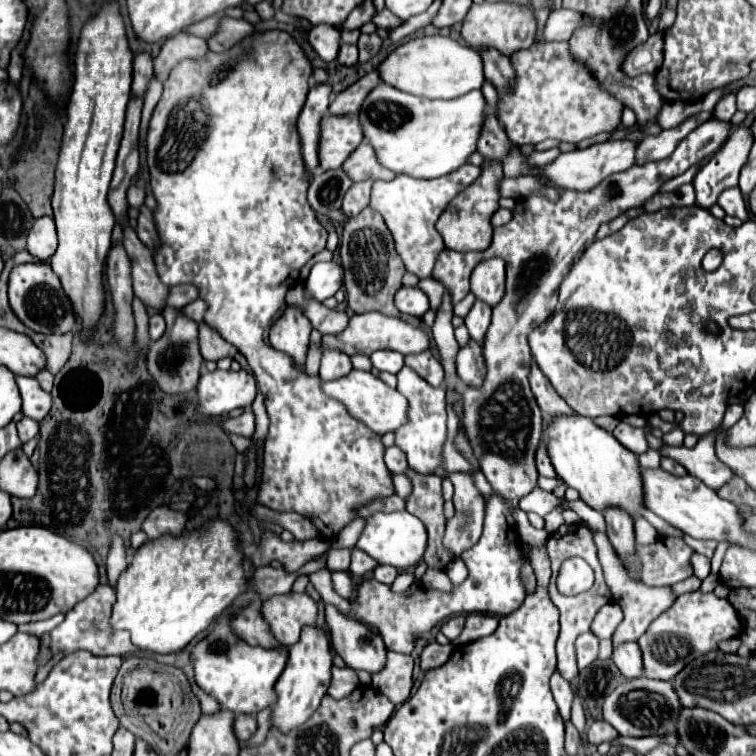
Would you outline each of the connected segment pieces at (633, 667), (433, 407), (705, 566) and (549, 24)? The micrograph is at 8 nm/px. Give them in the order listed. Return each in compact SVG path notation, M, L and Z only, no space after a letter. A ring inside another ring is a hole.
M624 643L624 647L616 649L616 655L612 655L612 659L626 679L644 677L644 661L638 643Z
M402 367L398 371L398 393L408 399L408 423L394 431L394 445L406 453L408 465L420 473L434 473L440 467L440 451L446 439L446 405L444 387L428 385L416 371Z
M696 553L696 555L692 557L692 567L694 567L694 575L696 575L698 579L706 579L708 573L710 573L710 559Z
M556 9L550 13L538 41L568 41L576 27L580 27L580 15L574 15L574 11L568 9Z

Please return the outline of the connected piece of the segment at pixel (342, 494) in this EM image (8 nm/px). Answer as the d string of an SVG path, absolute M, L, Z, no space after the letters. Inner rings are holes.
M284 31L256 33L256 35L252 35L252 39L244 39L244 43L240 43L240 47L234 47L232 51L226 51L224 55L216 55L216 53L208 51L206 59L202 59L202 61L186 59L172 69L168 81L164 83L162 99L158 101L158 105L152 113L150 129L148 129L148 169L150 169L150 177L152 177L152 181L150 181L152 193L158 203L158 207L154 211L154 223L156 223L156 231L160 237L160 243L152 251L152 257L156 263L156 273L164 285L168 285L168 287L174 287L180 283L196 285L200 299L206 301L206 305L208 305L204 323L208 327L216 329L220 335L224 335L224 339L228 343L232 343L248 359L248 365L256 375L258 387L264 393L264 403L266 403L268 417L270 417L270 431L268 431L268 437L264 443L264 461L262 461L264 473L262 473L262 485L258 491L258 503L274 509L274 511L296 511L296 513L308 517L318 527L320 535L324 539L332 541L342 531L342 527L352 521L356 507L366 505L378 497L394 495L394 487L392 487L390 473L384 467L384 459L382 459L384 445L380 441L380 435L372 435L372 431L368 431L368 427L360 427L360 423L356 423L356 419L352 419L348 415L348 411L344 411L342 403L328 399L320 391L318 377L308 377L304 371L296 371L296 367L292 367L292 361L288 359L288 355L274 351L274 347L270 347L264 341L264 331L272 325L272 319L276 317L276 313L286 307L284 297L286 297L288 289L298 283L298 273L300 273L302 265L326 247L326 237L328 237L326 229L316 221L316 215L306 201L308 183L304 183L304 161L300 157L300 139L298 139L298 131L296 131L296 119L304 107L308 89L310 89L310 75L312 75L310 61L304 57L300 45Z

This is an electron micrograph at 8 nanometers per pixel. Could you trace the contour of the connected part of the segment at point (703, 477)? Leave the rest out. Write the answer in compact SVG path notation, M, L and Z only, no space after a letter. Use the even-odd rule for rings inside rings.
M716 431L710 435L704 435L694 449L686 447L662 447L660 453L676 459L680 465L686 467L686 471L694 477L698 477L702 483L718 491L724 483L732 481L736 473L724 465L716 455L714 455L714 441L716 441Z

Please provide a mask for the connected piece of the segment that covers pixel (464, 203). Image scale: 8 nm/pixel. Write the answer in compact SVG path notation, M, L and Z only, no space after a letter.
M484 163L482 165L482 175L480 181L472 183L468 189L464 189L456 199L452 199L452 203L448 205L448 209L440 215L440 219L436 221L436 229L444 239L444 245L452 251L458 253L472 253L472 251L486 251L492 243L492 225L490 225L490 217L494 215L494 211L498 209L498 181L502 179L502 163Z

